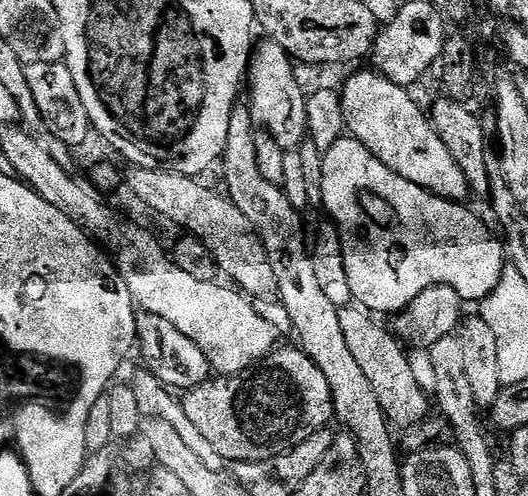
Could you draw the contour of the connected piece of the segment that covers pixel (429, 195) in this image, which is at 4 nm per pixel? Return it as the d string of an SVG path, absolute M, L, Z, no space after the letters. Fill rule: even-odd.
M342 138L338 142L334 142L334 146L330 146L330 150L323 153L323 158L322 198L324 199L324 205L322 208L324 212L328 211L336 219L337 225L335 224L335 227L338 229L342 254L346 264L346 278L350 280L353 301L359 307L372 314L380 314L376 312L397 314L403 311L414 298L418 297L422 290L426 290L427 287L434 287L436 284L450 286L451 289L458 292L464 302L470 302L470 300L479 302L492 293L506 262L504 245L499 239L492 240L487 226L470 209L464 208L468 206L455 200L444 200L441 196L435 196L432 192L428 192L422 186L414 186L414 182L406 182L406 178L394 174L394 170L390 170L390 166L386 166L381 160L374 158L374 154L370 154L370 150L366 150L366 146L362 146L362 142L351 138Z

